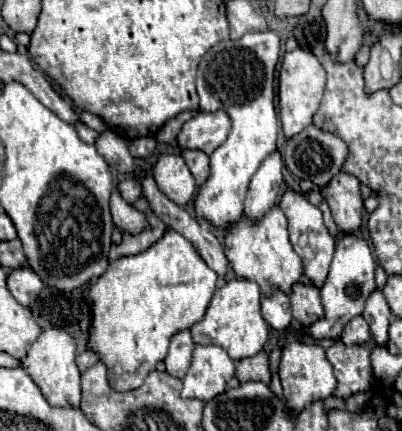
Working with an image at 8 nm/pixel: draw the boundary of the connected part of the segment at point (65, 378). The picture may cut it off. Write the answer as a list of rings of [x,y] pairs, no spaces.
[[[55,328],[41,332],[41,336],[35,340],[29,354],[21,362],[51,406],[59,406],[59,408],[79,406],[81,386],[79,386],[79,368],[75,364],[75,340],[65,330]]]

